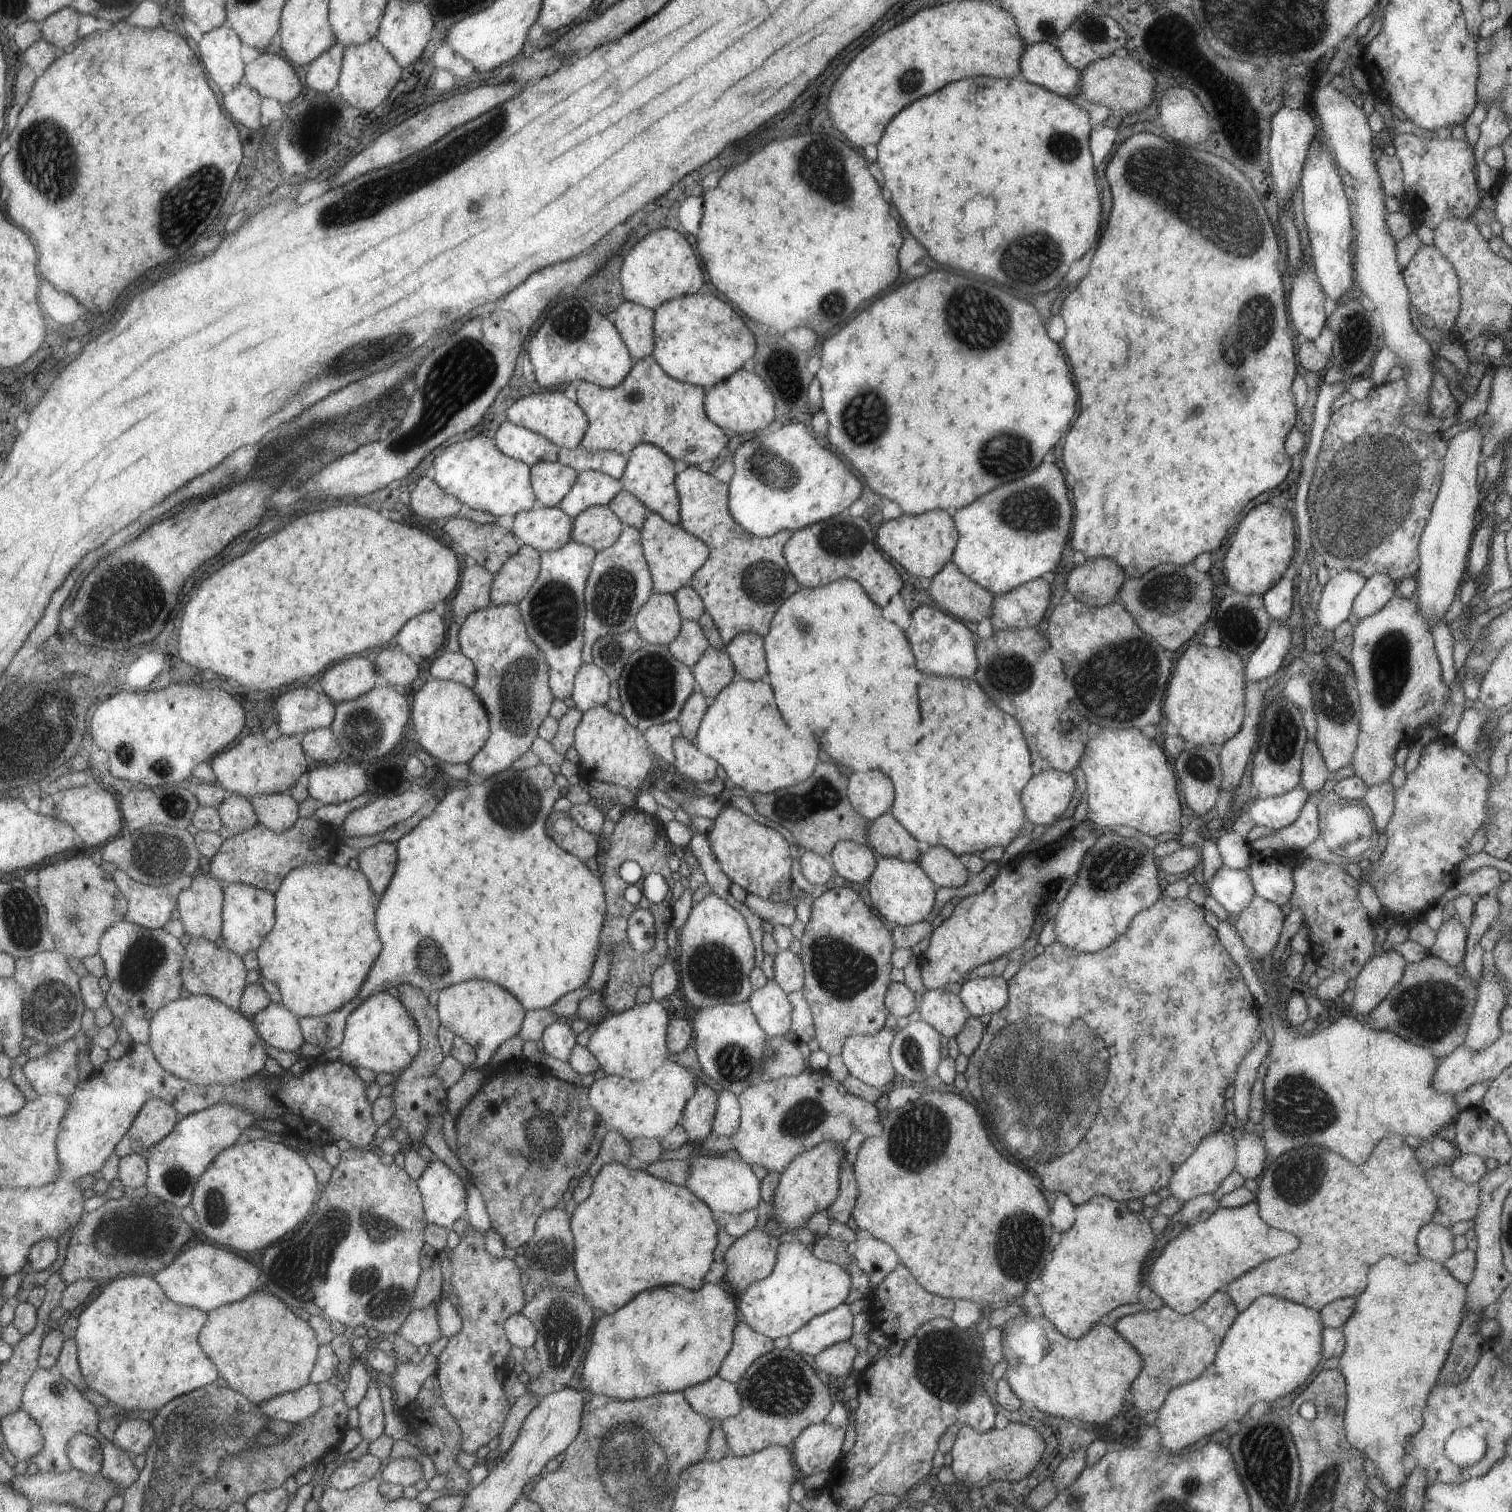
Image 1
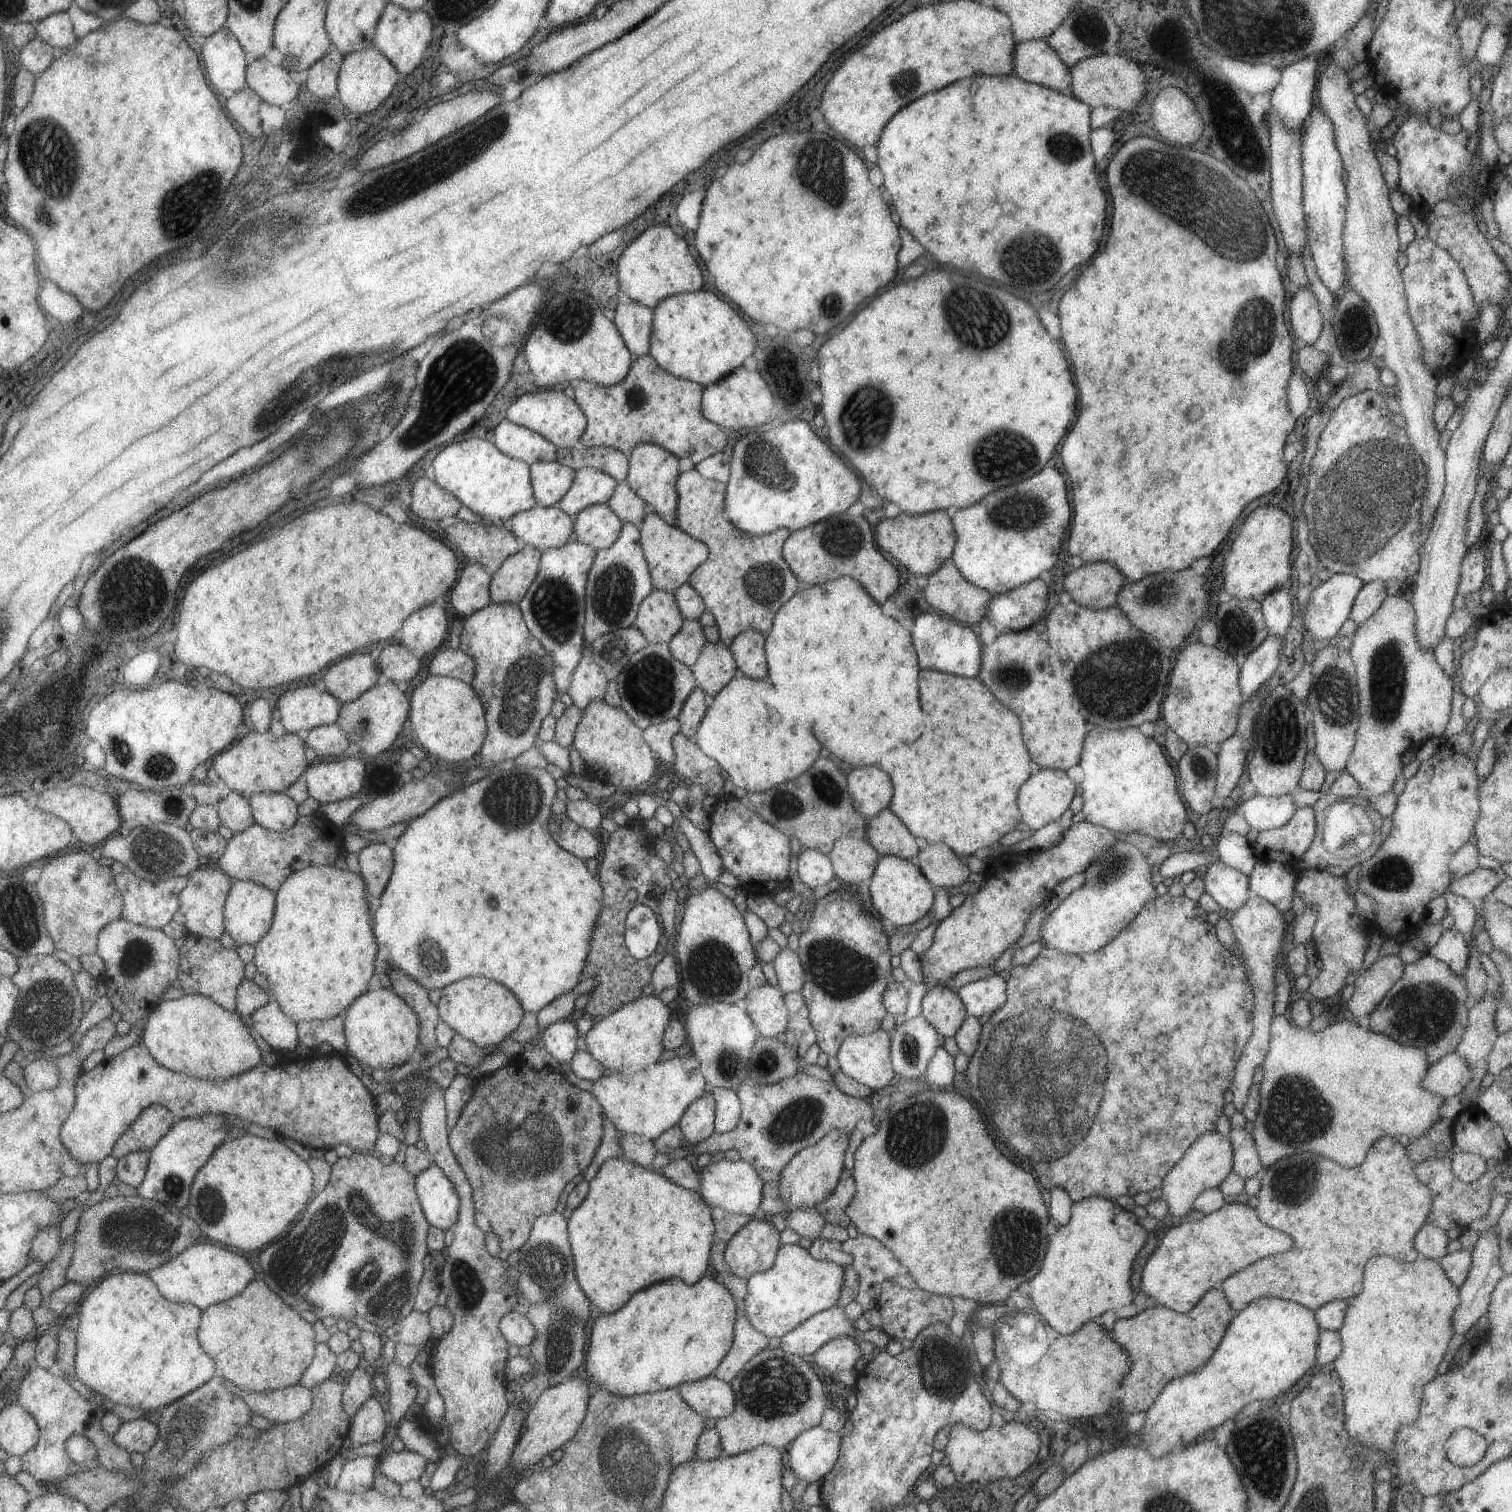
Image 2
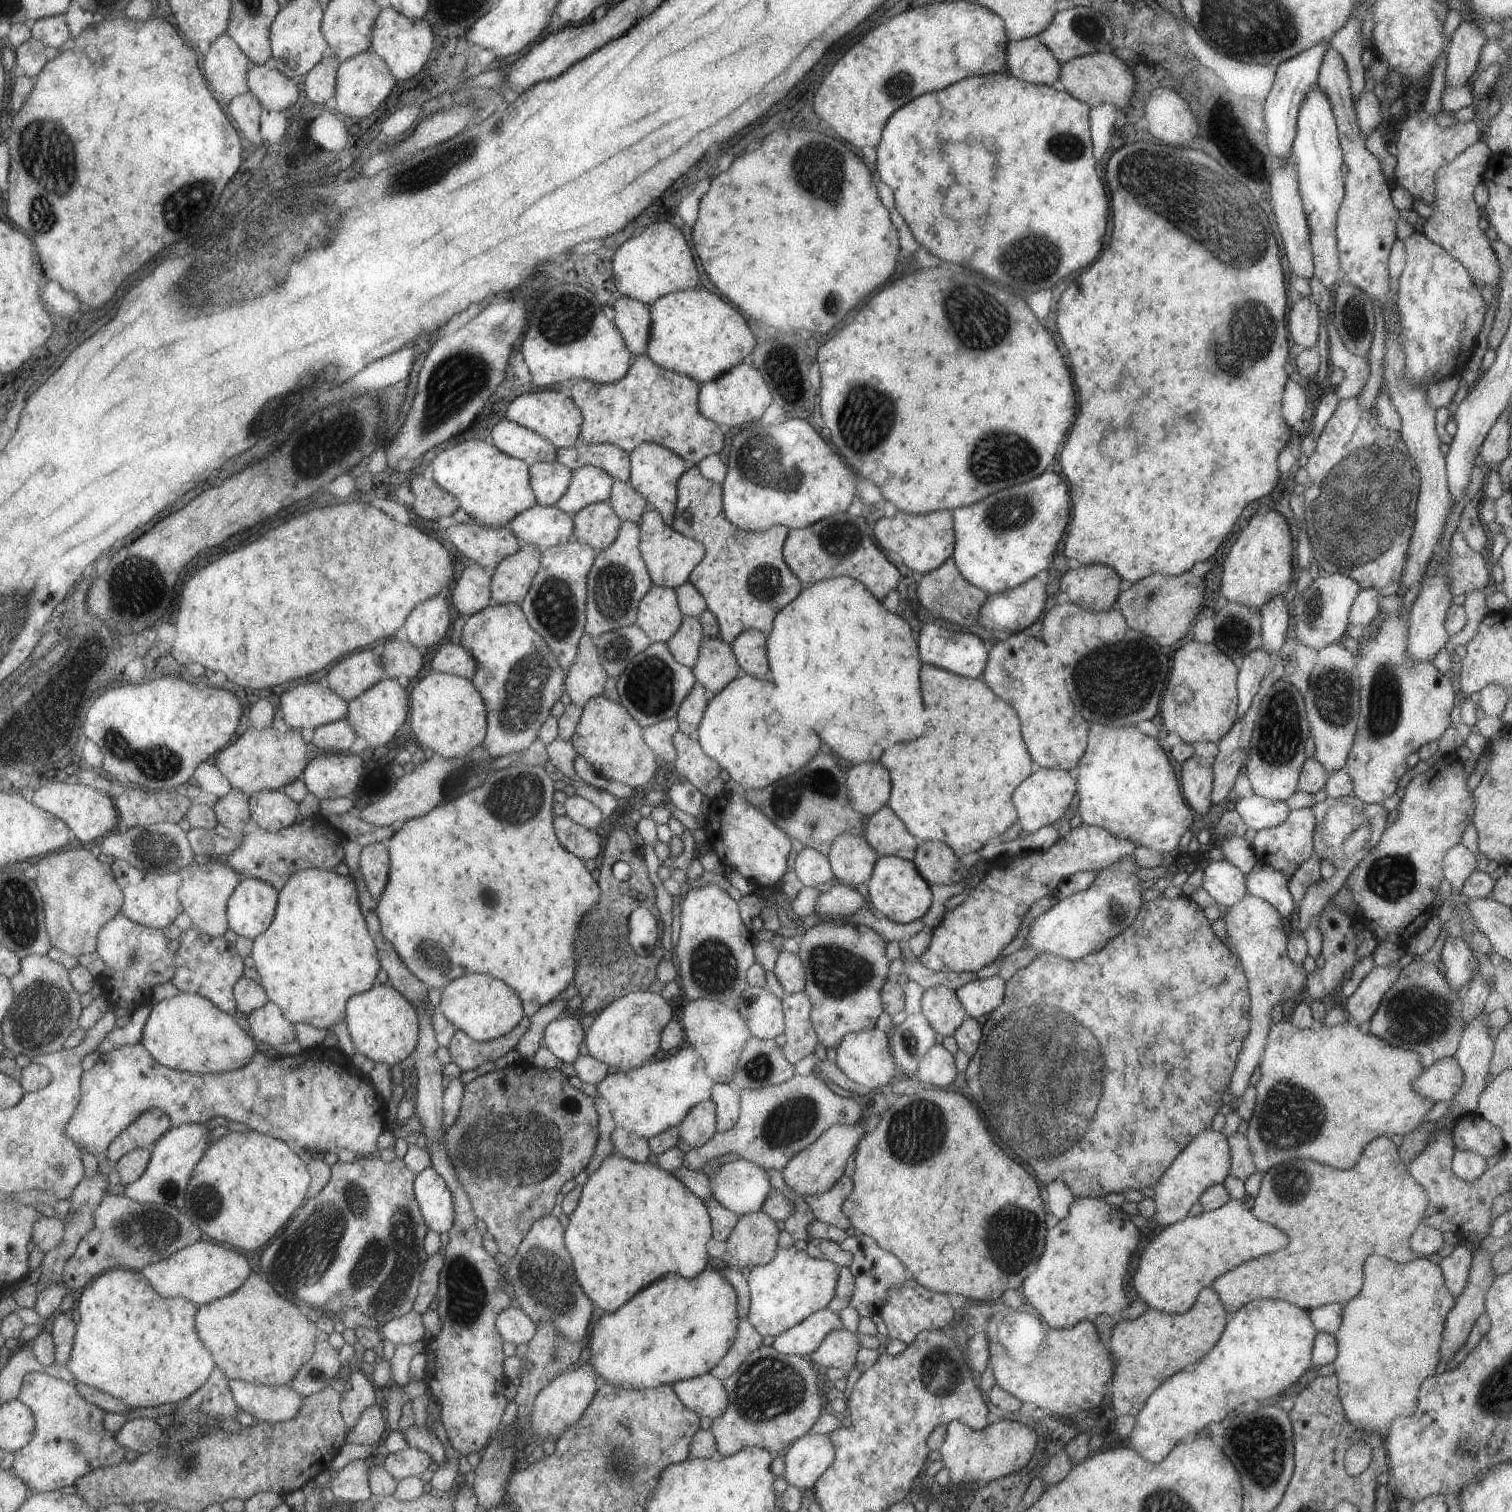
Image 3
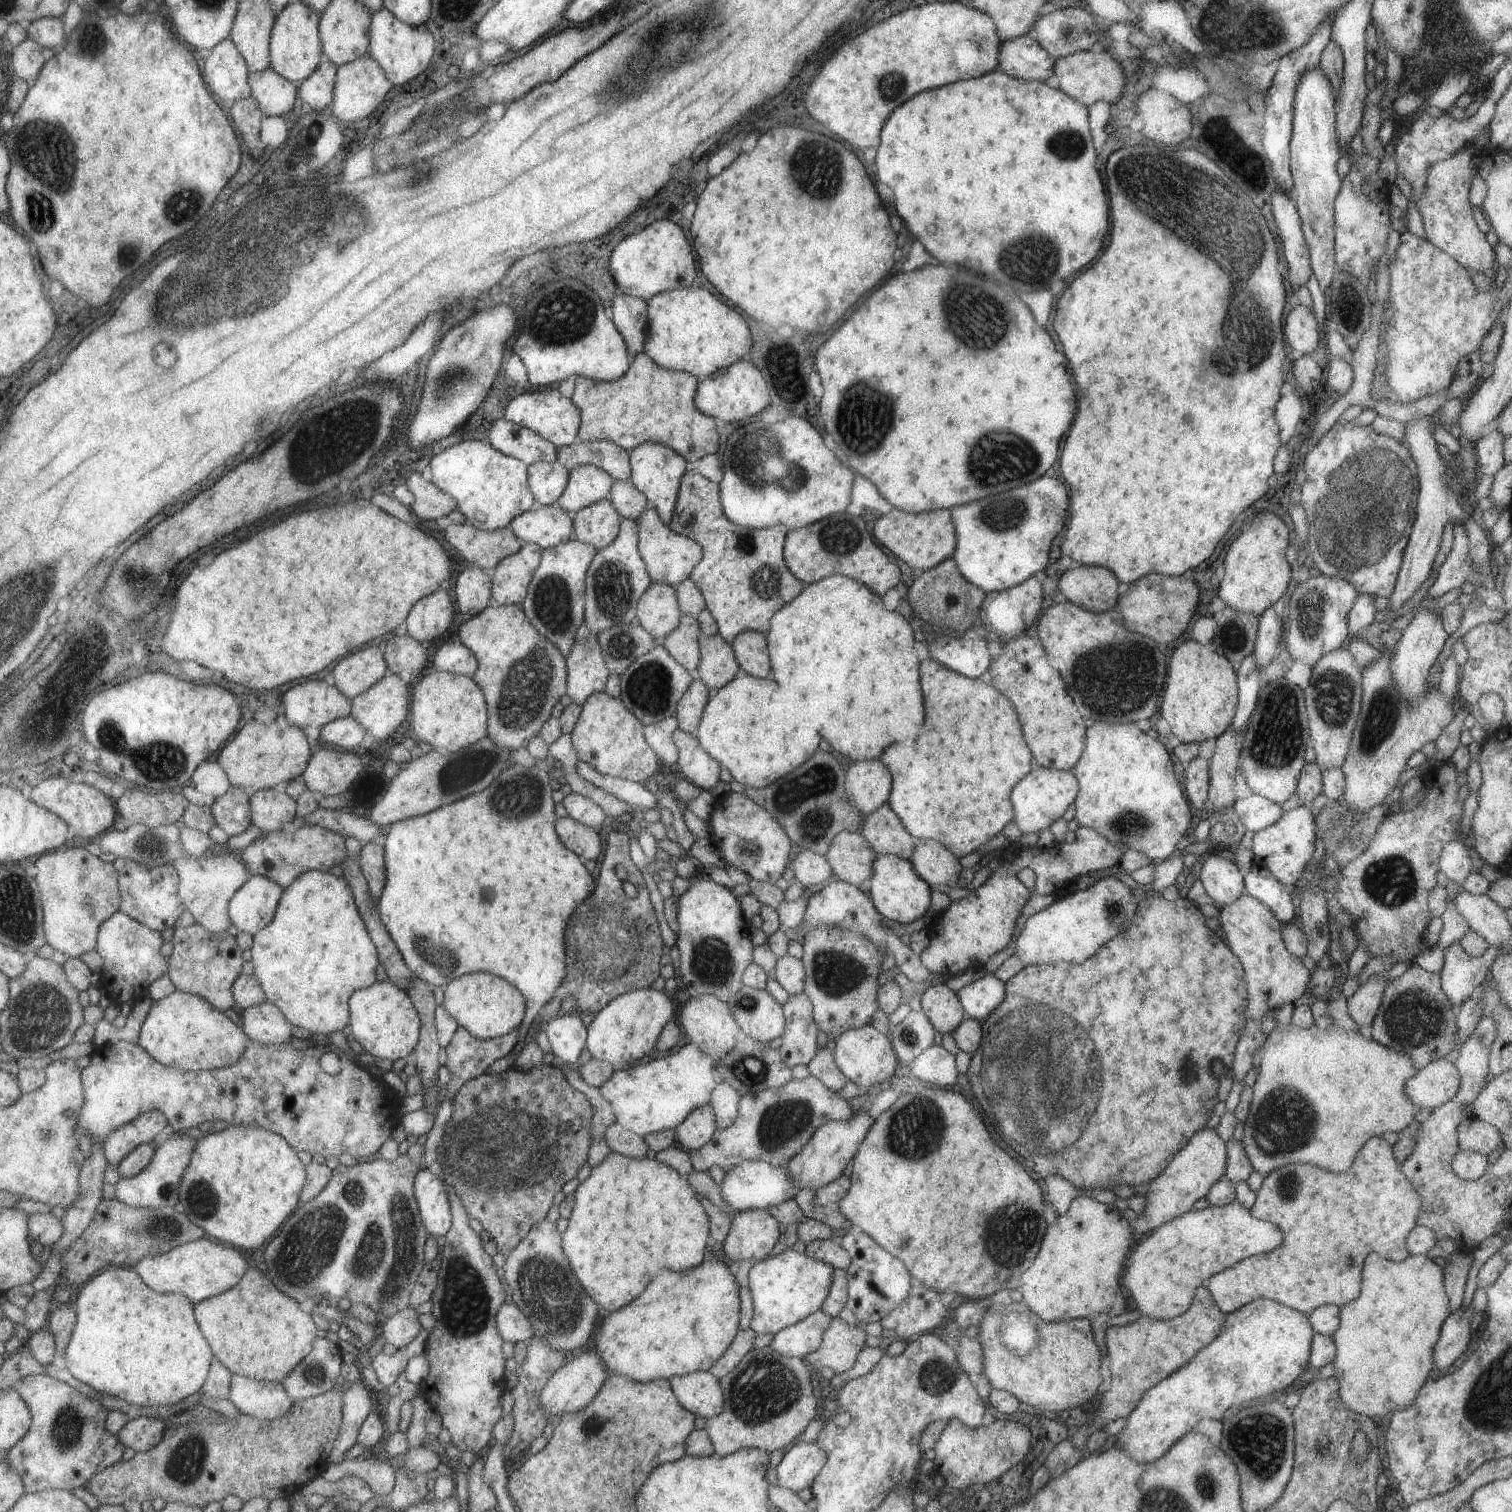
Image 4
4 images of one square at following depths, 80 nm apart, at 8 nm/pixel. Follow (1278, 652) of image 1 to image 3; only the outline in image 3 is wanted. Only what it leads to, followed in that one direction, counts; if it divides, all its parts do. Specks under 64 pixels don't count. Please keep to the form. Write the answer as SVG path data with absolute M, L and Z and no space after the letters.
M1263 648L1249 652L1240 662L1237 668L1236 692L1238 706L1236 718L1243 718L1250 707L1253 696L1259 690L1259 683L1267 670L1267 662L1273 657L1267 654Z

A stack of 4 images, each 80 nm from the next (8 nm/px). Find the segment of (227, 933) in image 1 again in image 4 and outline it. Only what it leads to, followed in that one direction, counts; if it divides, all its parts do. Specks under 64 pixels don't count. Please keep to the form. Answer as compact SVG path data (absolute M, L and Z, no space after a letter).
M251 875L229 899L228 917L236 930L253 936L274 917L282 888L272 880Z

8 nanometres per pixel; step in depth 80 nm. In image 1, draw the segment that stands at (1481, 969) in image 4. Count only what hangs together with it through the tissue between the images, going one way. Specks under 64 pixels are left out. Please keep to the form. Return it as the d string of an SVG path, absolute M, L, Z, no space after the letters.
M1457 916L1445 920L1436 931L1435 942L1429 948L1429 953L1449 966L1459 966L1465 956L1465 940L1467 929L1459 922Z

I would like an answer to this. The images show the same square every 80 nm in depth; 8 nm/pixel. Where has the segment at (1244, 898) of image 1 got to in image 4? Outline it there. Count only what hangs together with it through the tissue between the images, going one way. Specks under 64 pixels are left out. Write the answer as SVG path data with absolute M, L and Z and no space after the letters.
M1209 855L1202 864L1198 878L1215 904L1222 906L1245 894L1242 875L1234 862L1217 855Z

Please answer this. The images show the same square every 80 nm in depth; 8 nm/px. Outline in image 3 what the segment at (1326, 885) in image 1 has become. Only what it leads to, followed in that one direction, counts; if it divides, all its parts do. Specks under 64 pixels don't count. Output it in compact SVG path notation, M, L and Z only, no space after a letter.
M1329 900L1319 917L1319 932L1321 932L1321 956L1325 964L1323 968L1315 969L1308 974L1307 990L1309 996L1317 1001L1327 1000L1328 993L1331 993L1334 988L1339 986L1338 982L1342 983L1343 974L1345 971L1351 971L1357 961L1355 958L1355 950L1359 948L1355 944L1355 934L1351 928L1351 920L1345 912L1341 912L1333 900Z

